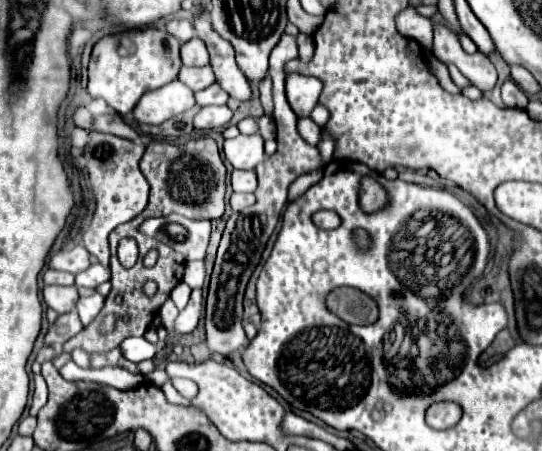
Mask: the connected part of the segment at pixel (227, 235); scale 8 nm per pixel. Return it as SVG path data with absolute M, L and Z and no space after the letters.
M282 35L270 53L268 75L272 77L272 85L274 85L272 95L274 95L274 123L276 123L278 149L272 157L268 157L266 161L262 161L256 167L256 175L258 175L258 189L254 191L256 203L252 207L242 209L240 213L230 215L224 235L222 235L222 241L220 241L220 247L218 247L218 257L216 257L216 265L214 265L212 279L210 279L210 293L206 299L206 339L208 339L208 347L222 355L230 355L232 351L242 349L248 343L246 333L242 329L244 289L246 289L246 283L248 283L254 267L260 261L266 241L270 239L270 235L280 219L280 213L286 205L288 187L300 175L322 169L320 151L316 147L310 147L308 143L304 143L304 139L296 131L298 117L290 109L286 91L284 91L284 77L286 77L284 63L296 55L298 55L298 43L296 43L294 35Z

